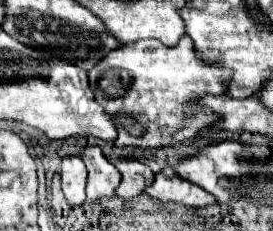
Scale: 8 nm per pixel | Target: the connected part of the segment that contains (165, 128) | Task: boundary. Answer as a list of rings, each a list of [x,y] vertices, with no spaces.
[[[183,36],[177,46],[163,46],[157,40],[139,40],[123,44],[121,48],[109,50],[93,70],[89,70],[89,84],[95,90],[97,80],[109,68],[121,70],[121,80],[126,75],[129,84],[119,100],[101,96],[105,114],[115,118],[121,110],[131,116],[141,128],[143,136],[131,136],[121,124],[117,124],[115,146],[141,146],[141,148],[169,148],[179,142],[191,140],[199,130],[213,124],[217,118],[211,110],[197,106],[197,98],[203,94],[223,94],[225,82],[231,78],[231,72],[221,68],[211,68],[195,56],[191,38]]]

